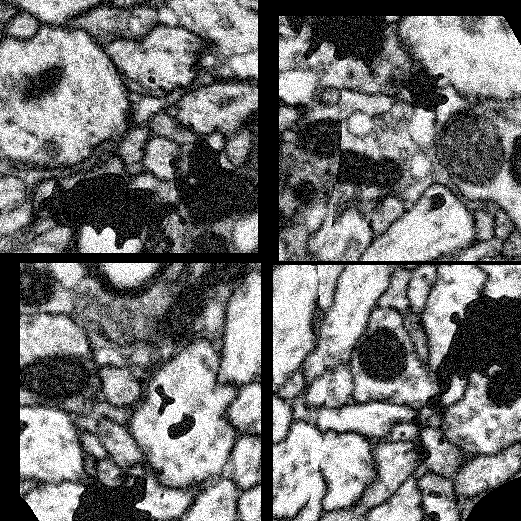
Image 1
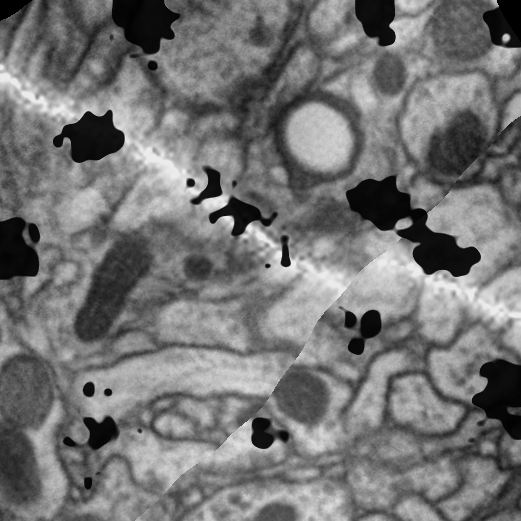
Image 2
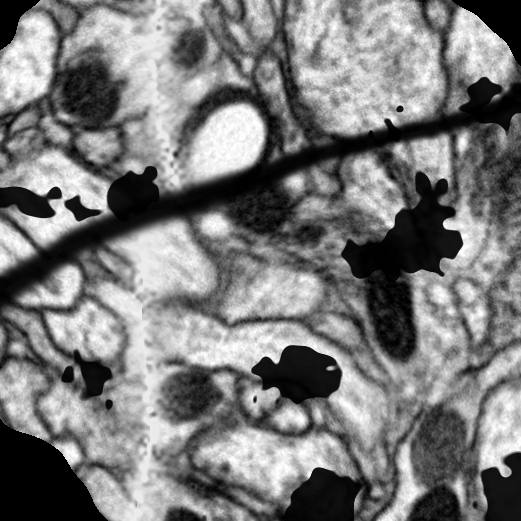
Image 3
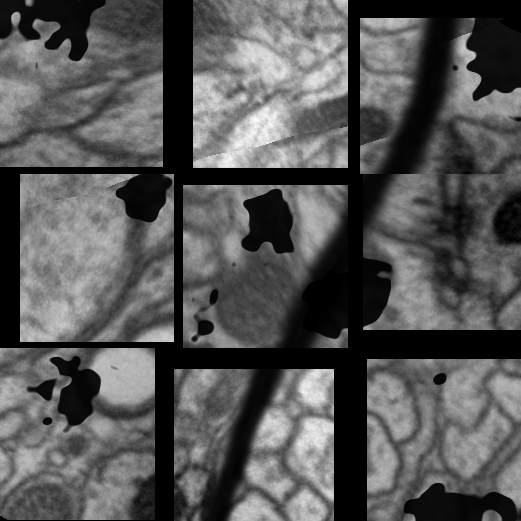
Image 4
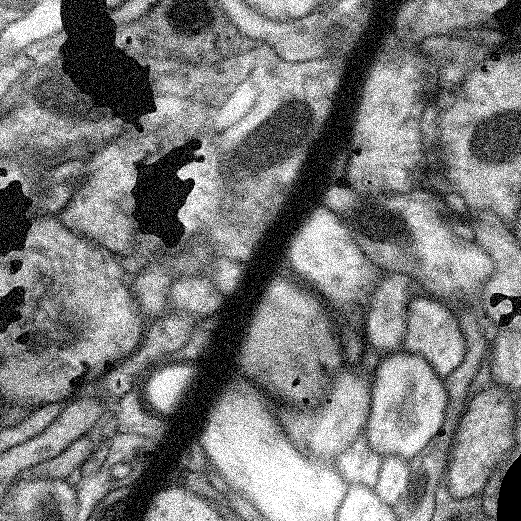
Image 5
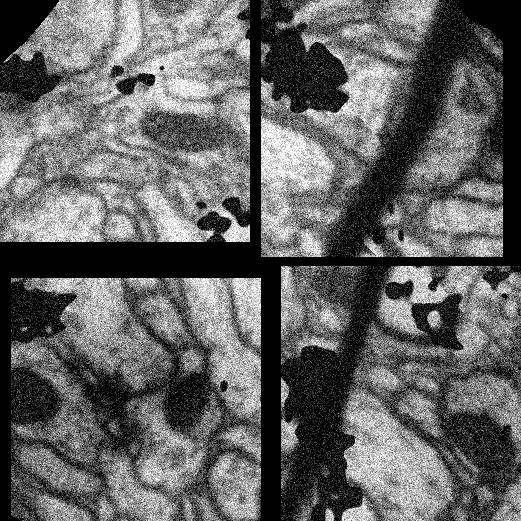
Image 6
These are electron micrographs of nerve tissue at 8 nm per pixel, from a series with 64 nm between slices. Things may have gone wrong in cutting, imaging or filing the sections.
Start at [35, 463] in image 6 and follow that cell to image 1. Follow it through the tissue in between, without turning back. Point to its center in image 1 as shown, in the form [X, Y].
[482, 474]

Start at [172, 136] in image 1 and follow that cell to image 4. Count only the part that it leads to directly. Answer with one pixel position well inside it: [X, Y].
[200, 215]

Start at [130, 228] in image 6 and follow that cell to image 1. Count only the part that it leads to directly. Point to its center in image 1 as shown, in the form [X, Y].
[423, 277]

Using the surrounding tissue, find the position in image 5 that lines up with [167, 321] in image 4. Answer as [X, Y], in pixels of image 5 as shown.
[183, 362]

